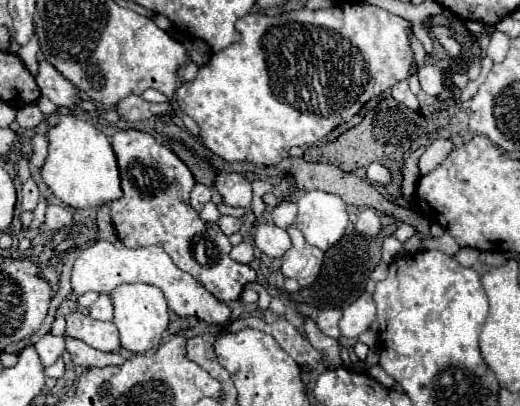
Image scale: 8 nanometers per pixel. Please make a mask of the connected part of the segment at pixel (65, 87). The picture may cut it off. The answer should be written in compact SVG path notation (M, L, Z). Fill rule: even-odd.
M47 60L39 62L39 74L37 84L41 88L41 94L47 96L57 106L71 108L73 104L81 102L77 86L73 86L61 72L57 72L55 66L51 66Z

